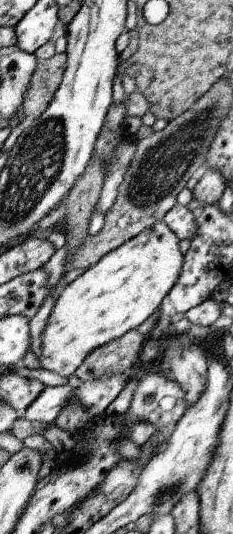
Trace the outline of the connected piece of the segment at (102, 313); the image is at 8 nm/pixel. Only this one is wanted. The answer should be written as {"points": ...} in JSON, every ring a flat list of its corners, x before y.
{"points":[[158,219,139,235,106,253,95,265,88,267,84,273,67,284,51,309,41,337,41,355,38,357,41,368,57,373,59,377,69,377,77,371,86,355,125,335,127,331,135,330,157,311,163,297,175,285,182,270,184,253,179,251,179,241,176,233,171,231,163,220]]}

